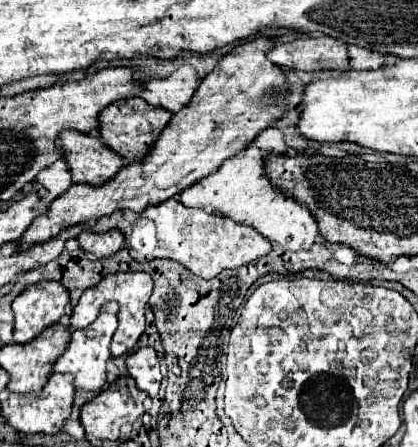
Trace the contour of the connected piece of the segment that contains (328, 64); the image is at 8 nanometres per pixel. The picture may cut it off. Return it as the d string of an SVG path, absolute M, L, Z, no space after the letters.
M319 36L319 38L297 38L287 44L275 44L267 58L285 68L301 72L321 72L321 70L349 70L347 46L339 40Z

